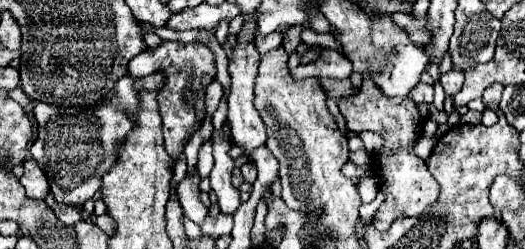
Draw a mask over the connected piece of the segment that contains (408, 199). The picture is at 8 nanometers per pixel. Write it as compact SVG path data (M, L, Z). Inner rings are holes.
M365 79L360 94L340 100L340 112L344 114L346 128L350 132L368 130L384 138L384 148L374 154L376 162L372 162L372 172L378 180L378 190L386 196L386 200L382 202L382 206L372 218L372 224L376 230L390 228L392 222L400 216L418 216L428 206L432 206L432 202L436 202L440 186L428 172L426 162L422 162L422 158L418 158L410 150L418 142L424 128L424 116L418 112L418 106L414 102L410 104L406 98L390 98L384 95L371 80ZM410 122L412 122L412 130L406 130Z

